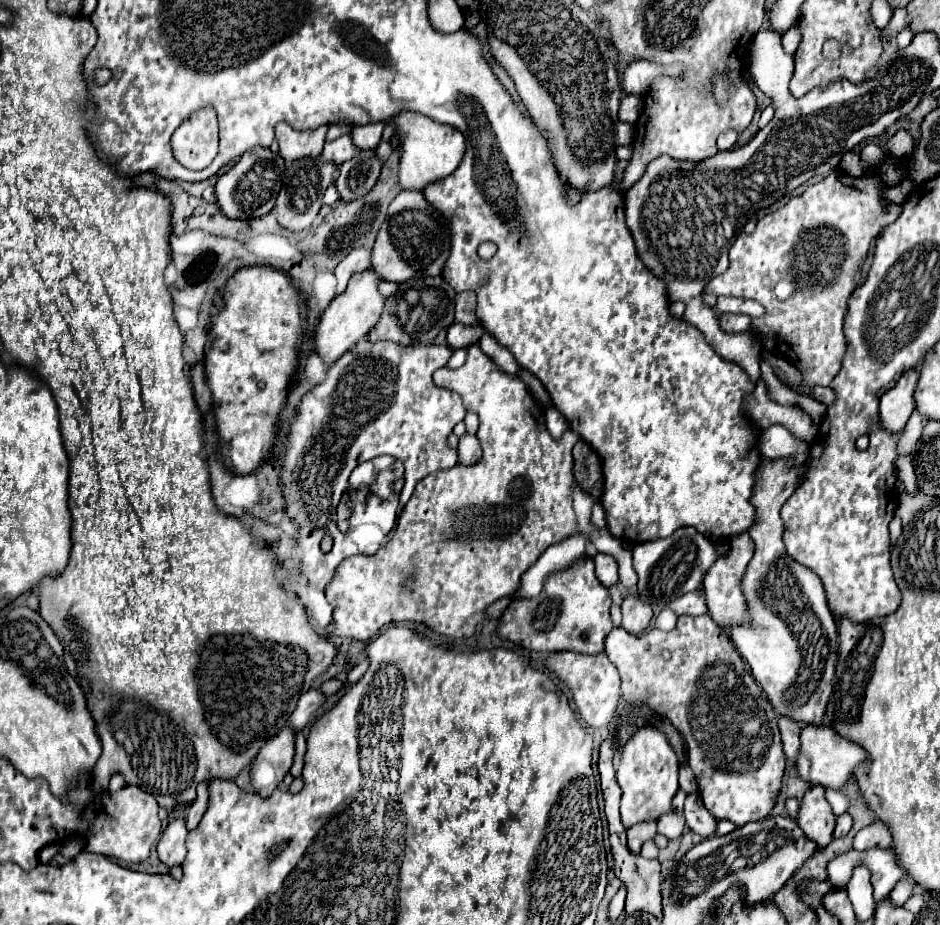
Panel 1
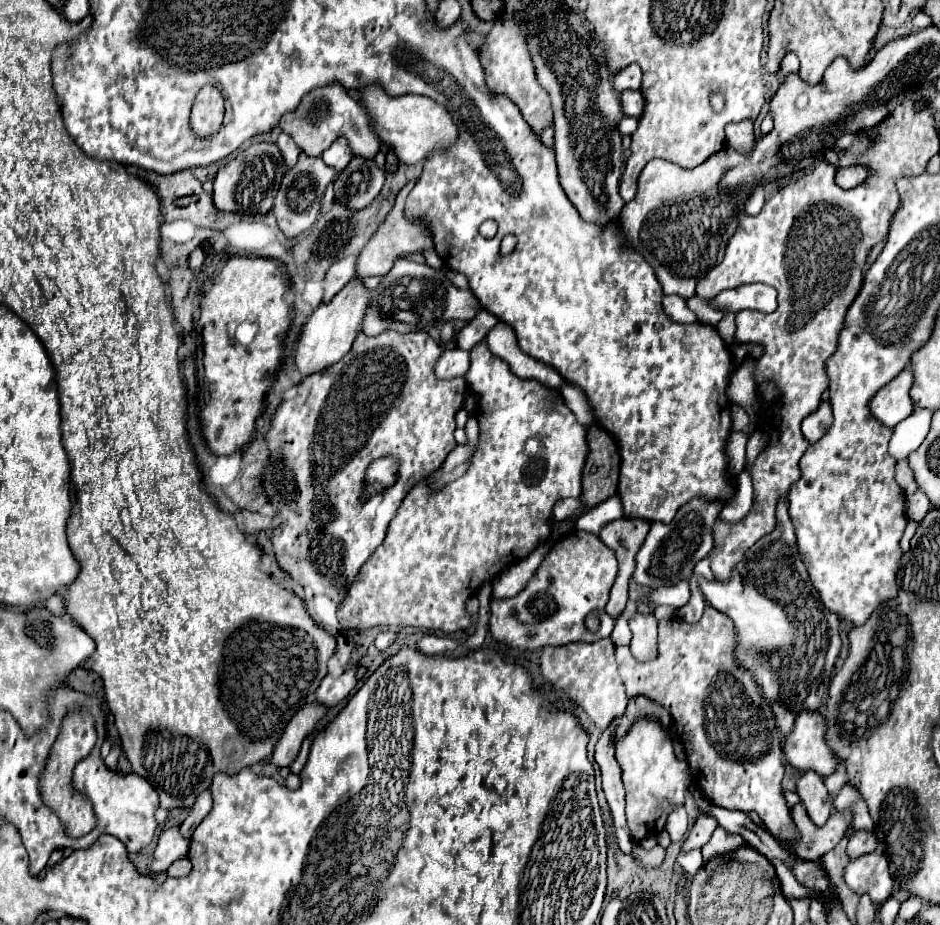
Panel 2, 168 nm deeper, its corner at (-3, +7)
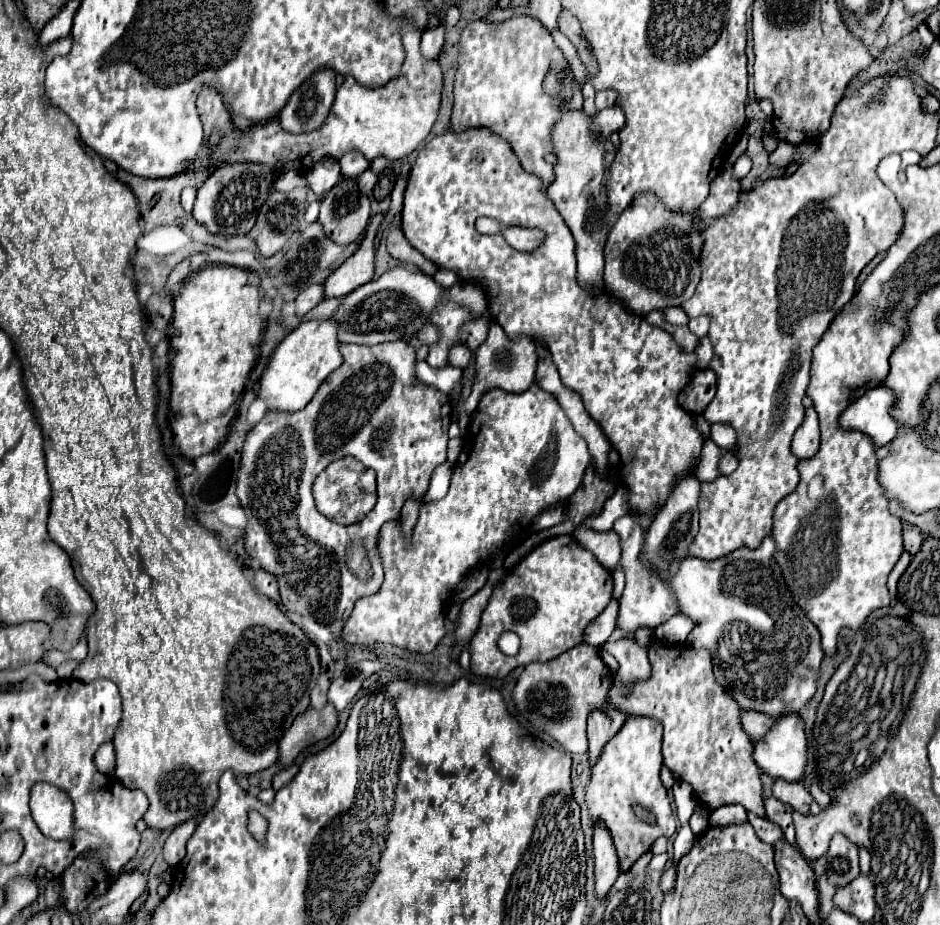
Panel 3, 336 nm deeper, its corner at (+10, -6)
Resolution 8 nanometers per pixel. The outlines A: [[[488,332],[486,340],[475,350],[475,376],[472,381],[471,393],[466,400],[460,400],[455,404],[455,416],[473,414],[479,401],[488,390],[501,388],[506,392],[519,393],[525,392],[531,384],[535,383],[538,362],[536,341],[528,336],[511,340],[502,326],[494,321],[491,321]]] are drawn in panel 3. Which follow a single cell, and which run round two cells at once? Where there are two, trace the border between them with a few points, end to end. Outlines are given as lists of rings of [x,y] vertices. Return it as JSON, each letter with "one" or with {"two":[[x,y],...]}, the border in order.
{"A":"one"}

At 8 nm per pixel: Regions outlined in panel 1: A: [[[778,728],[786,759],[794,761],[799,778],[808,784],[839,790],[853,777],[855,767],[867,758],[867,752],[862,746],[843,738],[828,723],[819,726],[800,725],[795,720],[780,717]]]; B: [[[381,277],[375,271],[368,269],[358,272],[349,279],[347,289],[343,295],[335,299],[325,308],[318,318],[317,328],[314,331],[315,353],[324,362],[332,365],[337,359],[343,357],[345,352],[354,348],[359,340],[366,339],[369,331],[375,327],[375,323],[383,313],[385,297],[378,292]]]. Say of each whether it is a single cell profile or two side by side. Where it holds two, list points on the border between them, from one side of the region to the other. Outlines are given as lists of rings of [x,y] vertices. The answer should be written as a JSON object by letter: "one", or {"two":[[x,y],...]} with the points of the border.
{"A":{"two":[[802,725],[799,731],[800,746],[794,761]]},"B":"one"}

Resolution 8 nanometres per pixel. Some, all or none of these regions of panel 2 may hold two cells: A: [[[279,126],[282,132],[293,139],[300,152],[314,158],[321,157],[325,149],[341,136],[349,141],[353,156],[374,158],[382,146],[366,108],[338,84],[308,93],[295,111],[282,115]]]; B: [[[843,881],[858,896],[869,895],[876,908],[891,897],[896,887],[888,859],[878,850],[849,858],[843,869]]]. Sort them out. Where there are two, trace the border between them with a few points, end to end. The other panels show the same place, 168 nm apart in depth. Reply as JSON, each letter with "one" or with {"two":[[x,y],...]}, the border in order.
{"A":"one","B":"one"}

